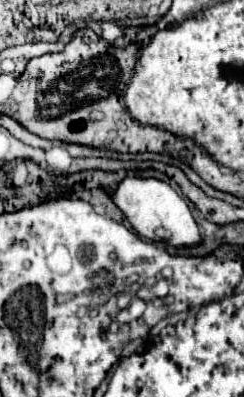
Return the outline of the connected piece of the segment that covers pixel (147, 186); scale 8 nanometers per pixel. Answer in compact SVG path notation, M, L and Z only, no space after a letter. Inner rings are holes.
M126 177L114 191L114 203L122 209L122 213L126 215L130 225L138 231L140 237L146 237L150 241L164 241L174 247L194 247L202 241L200 227L194 221L186 201L164 181ZM162 231L164 237L160 237Z

